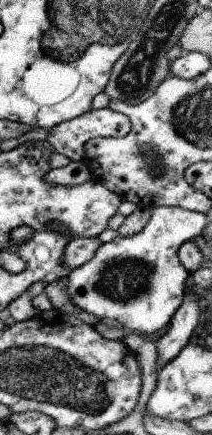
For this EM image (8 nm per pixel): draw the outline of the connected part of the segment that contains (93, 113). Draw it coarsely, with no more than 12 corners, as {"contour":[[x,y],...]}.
{"contour":[[90,109],[48,129],[45,141],[80,161],[86,141],[122,137],[128,117]]}

